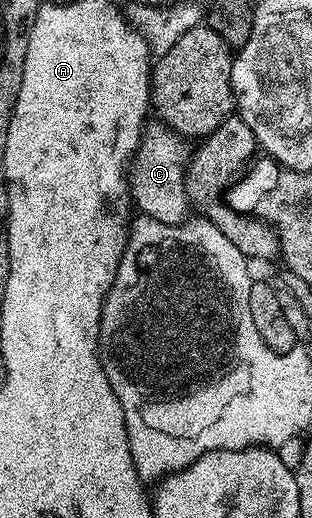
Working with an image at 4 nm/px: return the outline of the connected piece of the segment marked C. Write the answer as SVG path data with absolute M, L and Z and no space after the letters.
M159 122L152 123L149 123L146 128L146 147L131 161L128 168L132 202L135 211L141 216L149 216L167 224L182 224L190 216L184 181L184 169L188 167L190 144L170 126Z

